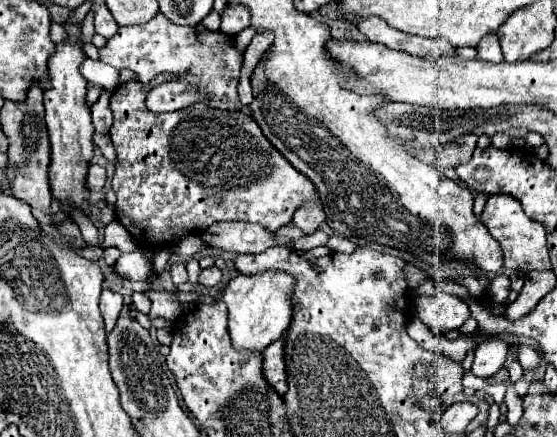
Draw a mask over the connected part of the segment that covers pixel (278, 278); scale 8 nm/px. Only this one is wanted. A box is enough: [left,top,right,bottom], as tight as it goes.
[215,270,295,350]

